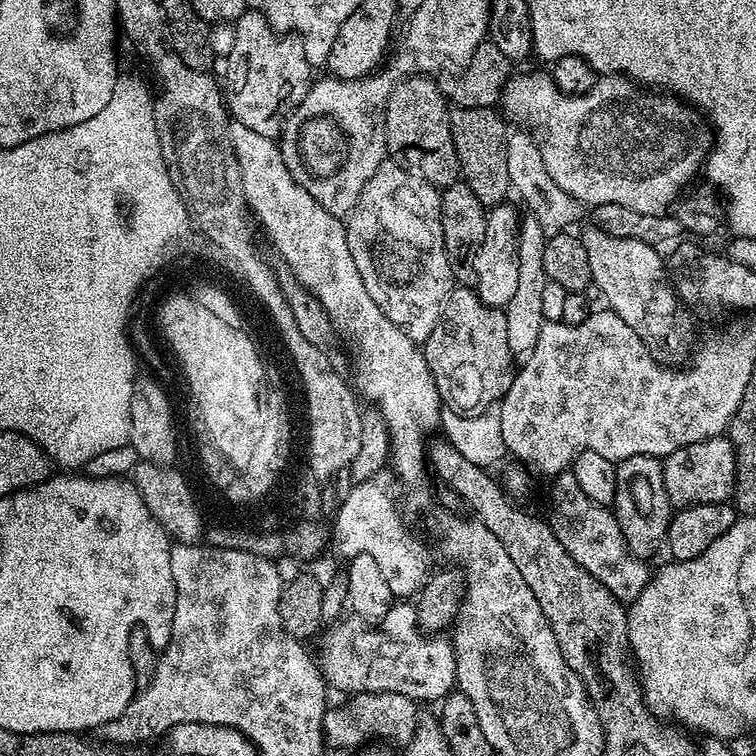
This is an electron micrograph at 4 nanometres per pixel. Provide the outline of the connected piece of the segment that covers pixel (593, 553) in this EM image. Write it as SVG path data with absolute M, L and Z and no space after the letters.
M571 470L561 472L551 484L546 519L558 542L566 546L566 554L570 554L570 558L574 558L574 562L578 562L582 570L594 574L594 578L598 578L598 582L602 582L602 586L606 586L606 590L614 594L614 598L621 602L636 600L648 584L650 568L647 568L649 565L637 558L626 546L622 530L616 521L615 511L591 499L578 486Z

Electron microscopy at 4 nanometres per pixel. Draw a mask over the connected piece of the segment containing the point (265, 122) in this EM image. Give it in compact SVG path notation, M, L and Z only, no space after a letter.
M246 10L234 22L228 69L222 76L222 95L231 119L237 124L273 138L279 137L284 119L306 98L314 83L314 69L306 58L300 37L277 32L255 10Z

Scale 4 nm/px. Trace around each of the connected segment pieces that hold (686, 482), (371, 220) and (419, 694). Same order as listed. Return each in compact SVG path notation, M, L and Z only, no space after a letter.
M727 435L711 436L702 442L690 442L690 446L682 446L671 452L669 456L663 457L662 463L664 465L666 494L677 509L689 508L691 504L725 503L736 489L736 451Z
M386 162L377 170L374 178L370 178L370 182L366 182L366 186L362 190L358 202L352 207L352 211L348 213L346 217L346 231L350 254L354 258L354 266L358 266L358 274L362 274L362 283L366 286L366 294L370 294L370 298L374 298L374 303L378 306L378 310L382 310L382 314L386 314L386 318L390 318L390 322L398 325L410 339L417 342L427 340L428 336L434 330L434 326L438 322L438 318L442 314L442 310L446 306L446 302L450 298L454 287L450 262L446 258L446 246L442 238L440 192L432 184L427 184L422 178L418 178L414 174L407 172L405 168L400 168L396 164Z
M393 603L392 608L386 610L386 614L382 614L382 618L348 614L341 624L334 625L328 633L326 632L319 637L321 640L318 663L320 673L324 675L325 685L329 689L337 688L340 692L348 692L347 694L393 692L406 694L417 702L423 700L439 702L457 687L456 650L452 646L451 639L444 634L425 634L416 622L416 609L411 603Z

